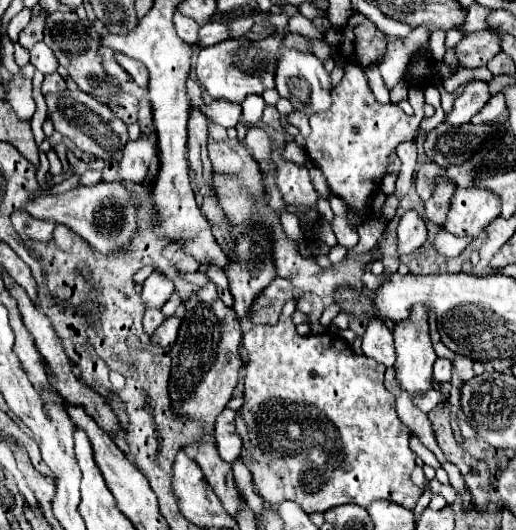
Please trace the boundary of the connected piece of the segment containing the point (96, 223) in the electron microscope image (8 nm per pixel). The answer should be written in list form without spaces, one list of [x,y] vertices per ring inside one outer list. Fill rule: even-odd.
[[[98,182],[96,186],[80,184],[76,190],[56,196],[40,196],[24,204],[22,210],[34,218],[64,224],[80,234],[96,252],[112,254],[116,250],[126,250],[130,246],[130,238],[134,238],[138,232],[138,206],[138,200],[122,182]]]

